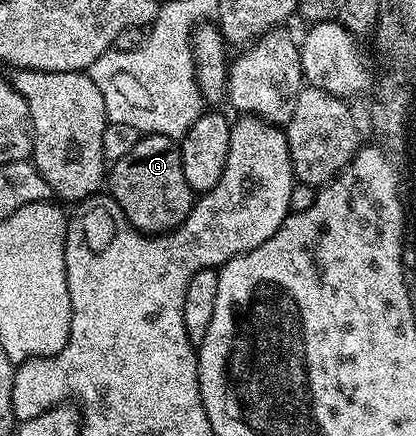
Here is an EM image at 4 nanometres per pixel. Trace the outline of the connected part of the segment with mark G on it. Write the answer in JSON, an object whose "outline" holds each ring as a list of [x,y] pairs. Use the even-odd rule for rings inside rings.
{"outline":[[[159,133],[139,136],[136,147],[132,147],[124,159],[109,166],[108,193],[122,208],[131,225],[139,233],[147,235],[169,233],[177,225],[182,225],[190,214],[190,206],[196,200],[195,194],[188,187],[188,179],[184,179],[180,148],[175,138]]]}

